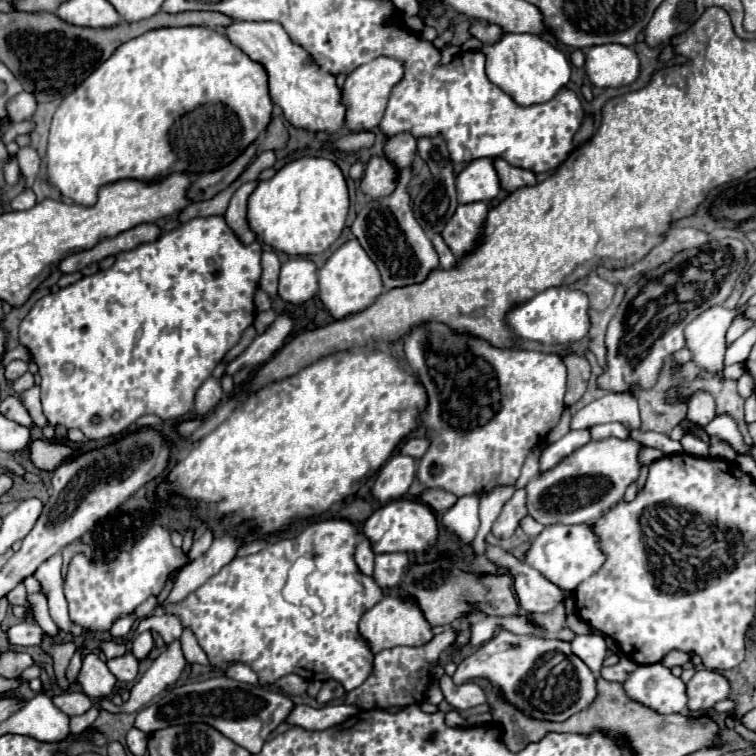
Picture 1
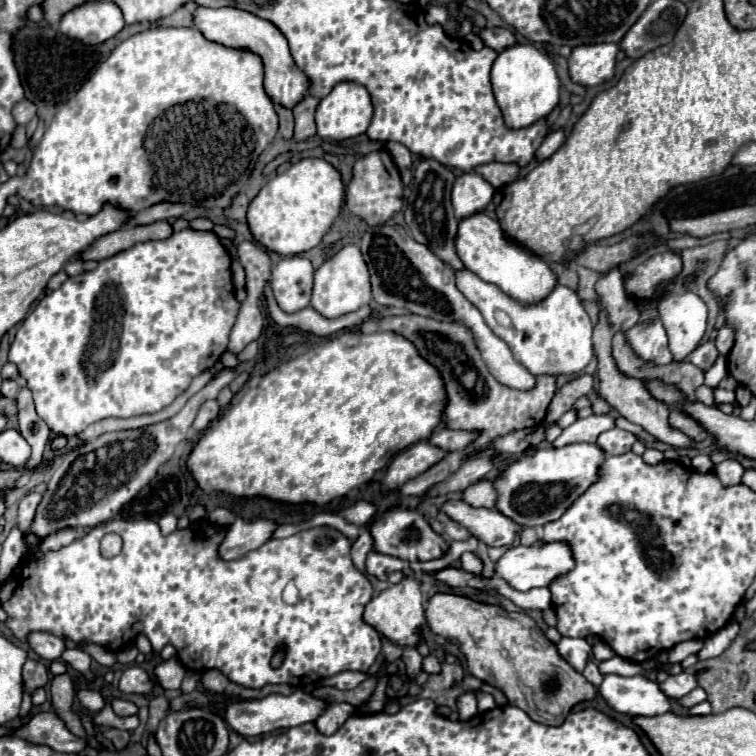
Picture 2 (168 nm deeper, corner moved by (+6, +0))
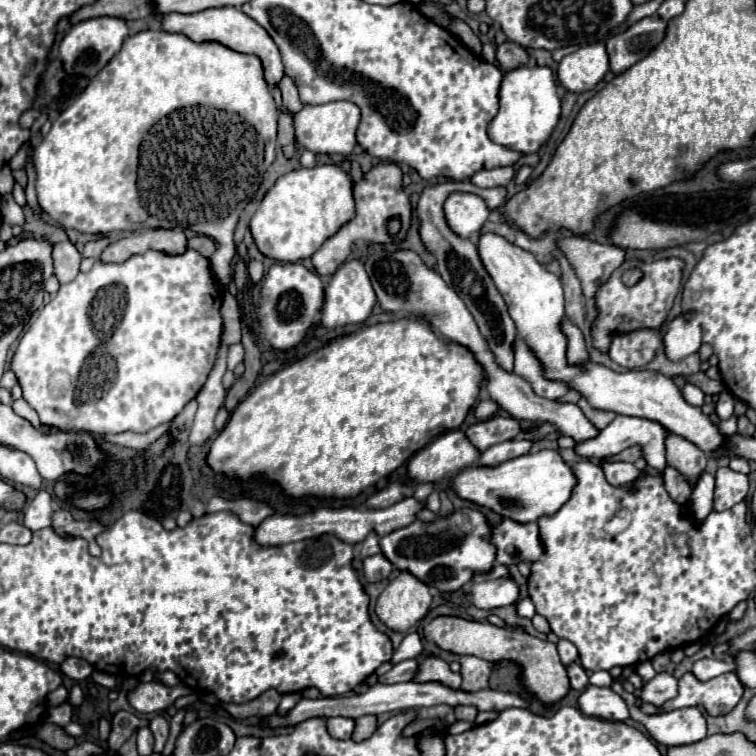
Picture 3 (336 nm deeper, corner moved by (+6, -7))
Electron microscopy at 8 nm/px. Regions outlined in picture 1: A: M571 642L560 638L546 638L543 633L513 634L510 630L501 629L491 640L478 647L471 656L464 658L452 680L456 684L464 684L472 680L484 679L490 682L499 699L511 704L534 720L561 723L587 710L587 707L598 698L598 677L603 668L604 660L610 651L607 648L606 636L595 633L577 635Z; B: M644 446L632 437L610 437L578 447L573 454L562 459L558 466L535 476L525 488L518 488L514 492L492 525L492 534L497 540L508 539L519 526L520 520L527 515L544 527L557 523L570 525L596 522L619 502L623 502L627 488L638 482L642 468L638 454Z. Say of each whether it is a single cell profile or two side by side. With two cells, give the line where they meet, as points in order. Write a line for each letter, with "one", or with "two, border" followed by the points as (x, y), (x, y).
A: two, border (571, 642), (570, 648), (598, 675)
B: two, border (525, 486), (526, 500), (528, 514)

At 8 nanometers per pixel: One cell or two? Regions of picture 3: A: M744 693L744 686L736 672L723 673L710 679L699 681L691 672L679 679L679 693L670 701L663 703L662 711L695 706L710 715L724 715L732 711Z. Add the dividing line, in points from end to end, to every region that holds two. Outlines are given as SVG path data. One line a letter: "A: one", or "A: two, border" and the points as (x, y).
A: one

